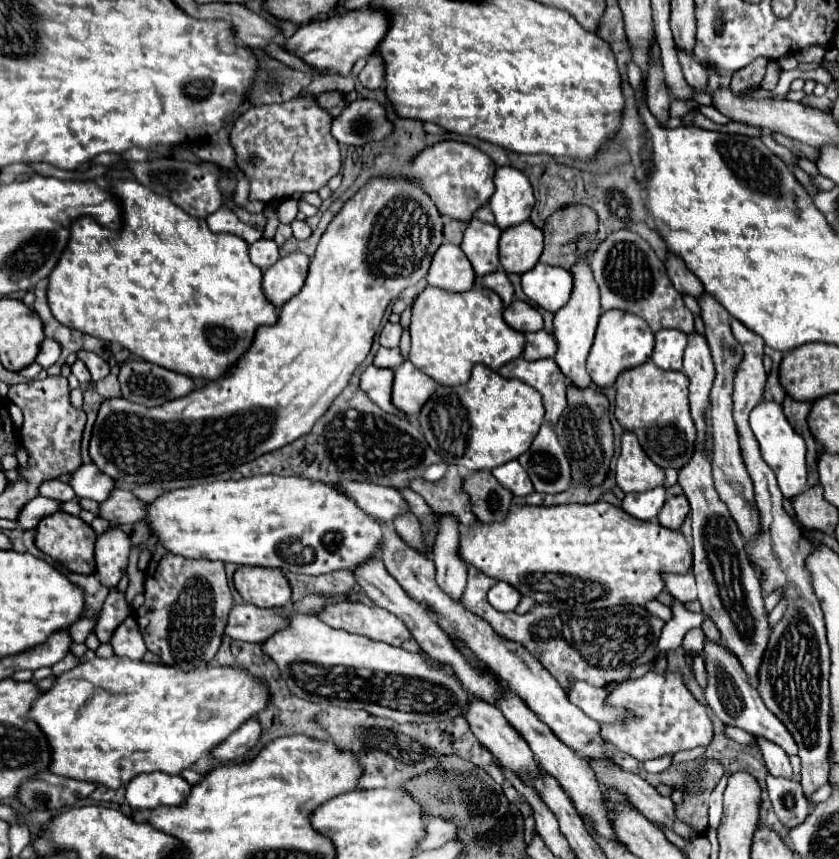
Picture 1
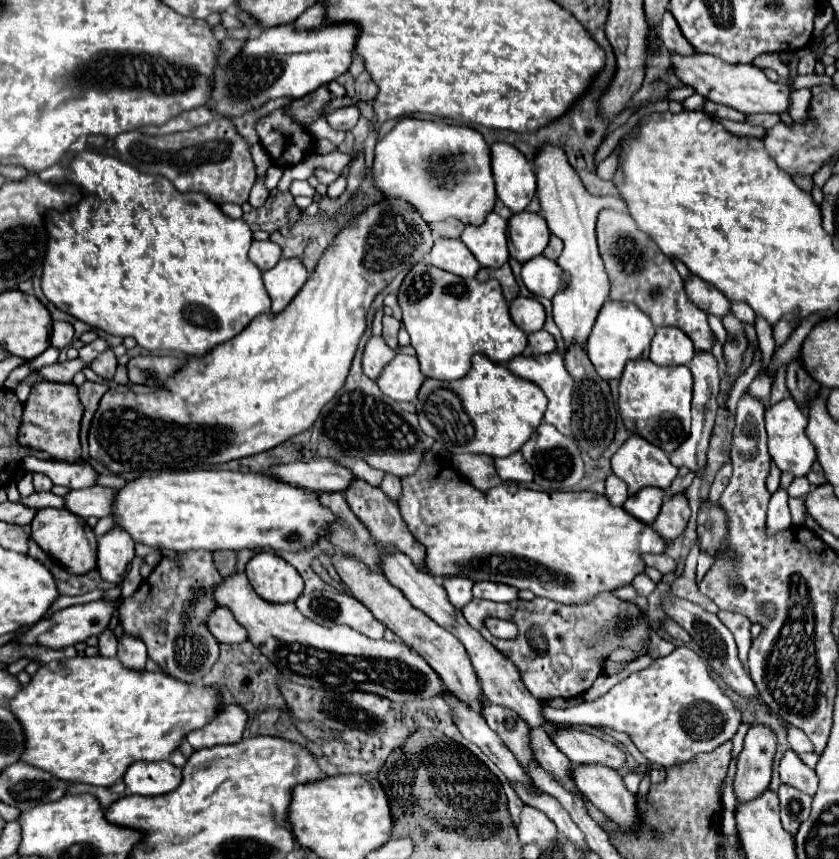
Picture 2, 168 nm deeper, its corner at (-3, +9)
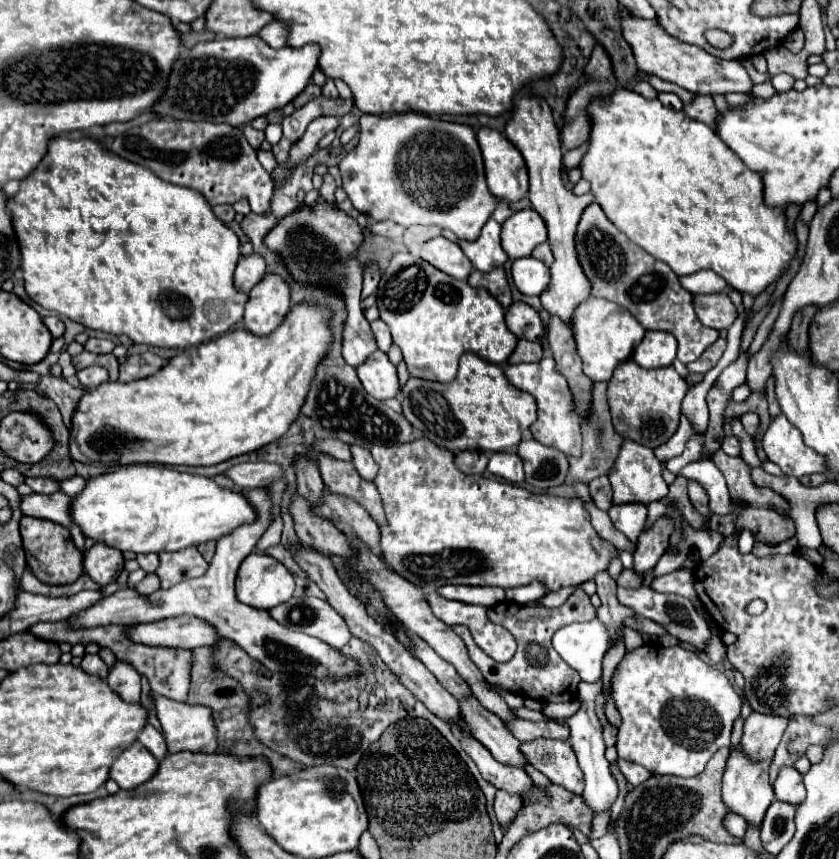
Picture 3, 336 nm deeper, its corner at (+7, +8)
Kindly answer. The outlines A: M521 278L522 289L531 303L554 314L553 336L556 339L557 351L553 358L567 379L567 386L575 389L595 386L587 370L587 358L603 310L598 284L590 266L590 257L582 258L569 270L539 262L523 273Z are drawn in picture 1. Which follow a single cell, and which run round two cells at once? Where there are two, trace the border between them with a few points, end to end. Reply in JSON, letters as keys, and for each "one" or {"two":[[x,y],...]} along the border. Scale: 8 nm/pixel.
{"A":{"two":[[568,270],[572,273],[573,278],[572,292],[568,300],[554,314]]}}

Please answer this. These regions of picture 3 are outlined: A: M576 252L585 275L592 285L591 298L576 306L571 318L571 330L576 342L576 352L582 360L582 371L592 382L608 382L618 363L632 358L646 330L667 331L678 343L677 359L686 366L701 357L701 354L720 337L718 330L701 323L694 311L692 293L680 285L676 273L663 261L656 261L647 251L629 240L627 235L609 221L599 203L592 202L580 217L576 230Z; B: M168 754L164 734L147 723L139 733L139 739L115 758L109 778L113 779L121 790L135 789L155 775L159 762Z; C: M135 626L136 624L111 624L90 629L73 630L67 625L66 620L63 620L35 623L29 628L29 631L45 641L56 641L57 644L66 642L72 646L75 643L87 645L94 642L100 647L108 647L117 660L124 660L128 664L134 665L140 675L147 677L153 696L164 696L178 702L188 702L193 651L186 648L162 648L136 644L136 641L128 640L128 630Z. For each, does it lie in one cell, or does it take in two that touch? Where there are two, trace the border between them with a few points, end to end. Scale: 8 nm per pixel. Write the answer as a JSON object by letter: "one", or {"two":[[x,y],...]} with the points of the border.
{"A":{"two":[[591,296],[606,298],[618,303],[630,312],[645,330]]},"B":{"two":[[137,740],[148,750],[159,761]]},"C":"one"}

